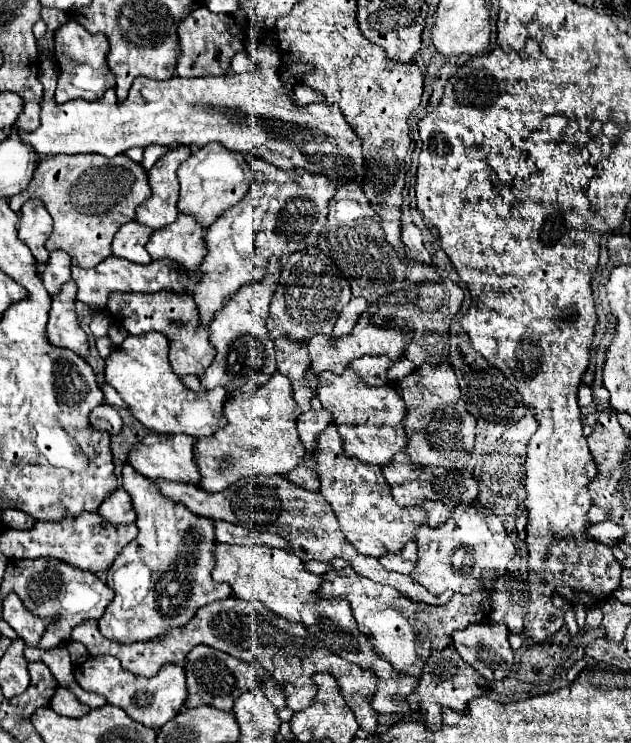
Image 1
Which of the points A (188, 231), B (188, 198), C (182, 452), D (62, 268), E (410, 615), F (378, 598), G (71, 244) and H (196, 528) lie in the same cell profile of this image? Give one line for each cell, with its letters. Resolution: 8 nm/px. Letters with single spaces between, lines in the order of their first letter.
A
B
C
D
E F
G
H

